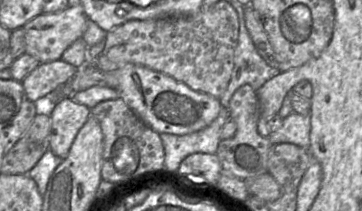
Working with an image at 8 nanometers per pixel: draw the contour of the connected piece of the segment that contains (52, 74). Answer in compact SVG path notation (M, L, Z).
M62 60L40 63L21 83L28 99L35 102L67 84L77 71L78 68Z

